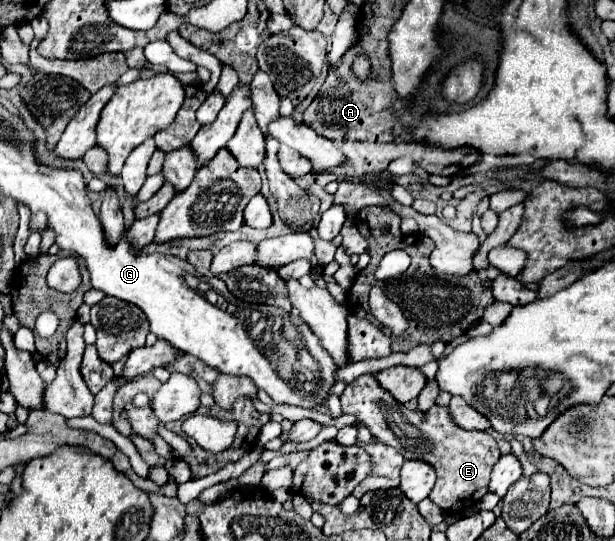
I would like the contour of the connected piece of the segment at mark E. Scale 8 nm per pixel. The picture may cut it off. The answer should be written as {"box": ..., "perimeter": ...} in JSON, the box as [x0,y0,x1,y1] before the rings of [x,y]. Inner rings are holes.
{"box":[341,374,499,512],"perimeter":[[[363,374],[349,382],[341,394],[343,414],[353,414],[361,424],[365,424],[371,434],[399,450],[405,458],[427,460],[437,470],[437,482],[429,498],[445,512],[456,512],[468,507],[469,501],[479,502],[489,490],[489,474],[499,460],[499,448],[493,436],[479,430],[465,430],[451,420],[447,406],[433,406],[427,412],[409,410],[399,404],[391,392],[387,392],[373,374]]]}

